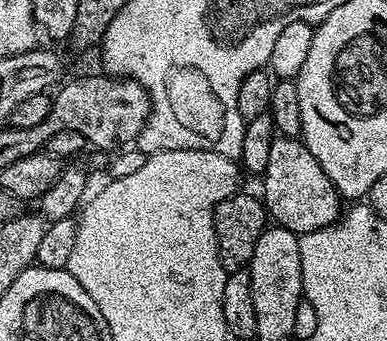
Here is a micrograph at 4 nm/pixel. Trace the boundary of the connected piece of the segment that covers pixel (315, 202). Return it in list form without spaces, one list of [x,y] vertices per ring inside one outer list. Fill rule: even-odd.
[[[279,136],[269,150],[269,166],[264,170],[261,183],[261,199],[267,215],[280,228],[287,228],[292,234],[316,232],[335,223],[341,216],[339,191],[329,182],[329,174],[321,170],[321,162],[309,154],[302,139]]]

